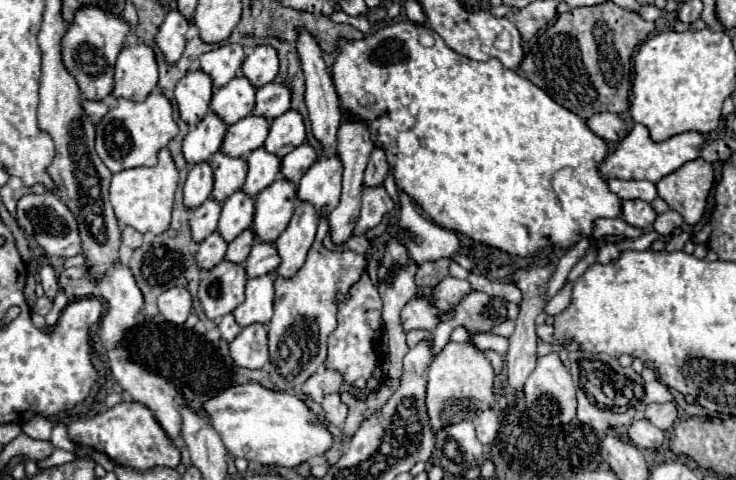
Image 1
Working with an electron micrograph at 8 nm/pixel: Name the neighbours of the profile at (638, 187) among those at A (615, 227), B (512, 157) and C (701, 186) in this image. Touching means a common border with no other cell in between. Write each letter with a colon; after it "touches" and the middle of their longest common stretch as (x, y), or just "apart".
A: apart
B: touches (613, 192)
C: touches (657, 189)

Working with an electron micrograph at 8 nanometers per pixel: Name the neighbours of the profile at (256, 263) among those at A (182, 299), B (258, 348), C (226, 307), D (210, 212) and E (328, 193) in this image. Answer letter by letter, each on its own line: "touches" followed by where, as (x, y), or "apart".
A: apart
B: apart
C: touches (245, 271)
D: apart
E: apart

